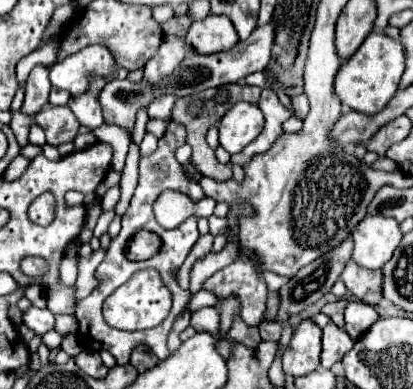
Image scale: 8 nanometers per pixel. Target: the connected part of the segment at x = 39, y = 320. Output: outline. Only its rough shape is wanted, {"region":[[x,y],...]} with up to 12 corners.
{"region":[[31,306],[23,322],[43,336],[55,328],[55,316],[49,310]]}

